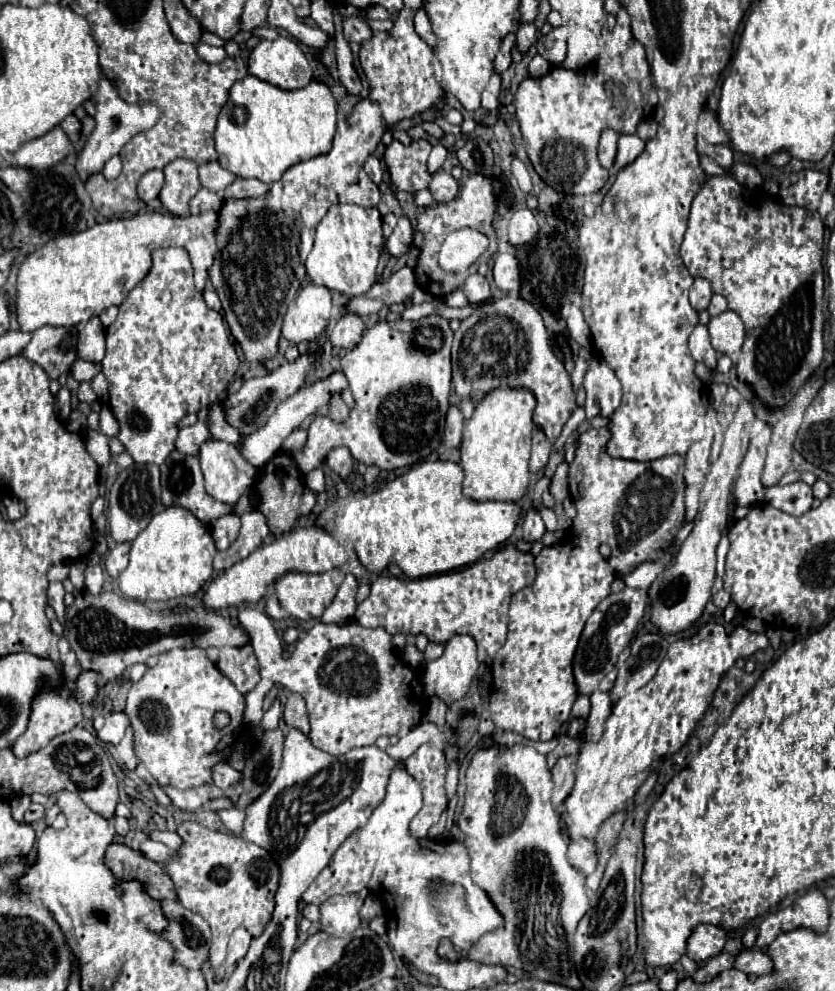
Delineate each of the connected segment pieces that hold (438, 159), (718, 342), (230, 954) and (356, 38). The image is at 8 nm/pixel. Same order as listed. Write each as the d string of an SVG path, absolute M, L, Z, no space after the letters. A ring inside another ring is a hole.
M443 144L433 146L433 150L431 150L431 154L429 154L429 160L427 160L429 168L435 168L433 164L443 164L443 162L445 162L445 156L447 156L447 150L445 150Z
M727 310L719 316L713 316L711 322L707 324L707 328L709 328L711 346L719 354L737 356L741 352L741 346L745 340L745 326L733 310Z
M237 928L229 940L229 948L227 948L227 962L237 962L241 960L251 944L251 936L245 928Z
M347 16L343 20L343 34L345 34L347 42L361 44L361 42L371 38L371 28L359 16Z

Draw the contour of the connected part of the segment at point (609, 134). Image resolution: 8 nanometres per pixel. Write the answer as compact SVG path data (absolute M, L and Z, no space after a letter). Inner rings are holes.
M605 130L601 134L601 142L599 142L599 162L603 168L611 168L615 162L615 154L617 154L617 132L613 130Z

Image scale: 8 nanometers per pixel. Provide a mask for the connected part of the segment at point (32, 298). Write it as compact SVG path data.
M207 210L197 216L171 216L159 212L131 218L107 220L77 234L49 240L31 252L17 272L15 316L21 332L35 332L41 326L71 328L99 316L109 306L119 306L131 288L145 278L151 268L151 252L165 246L183 246L195 268L195 288L203 292L209 266L215 260L217 212Z

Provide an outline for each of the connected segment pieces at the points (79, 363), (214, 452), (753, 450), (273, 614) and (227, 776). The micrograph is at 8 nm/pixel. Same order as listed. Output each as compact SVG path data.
M77 358L71 366L71 376L77 382L91 382L91 378L101 370L101 364L93 364L93 362L85 362L81 358Z
M207 440L199 452L201 468L205 474L205 490L215 500L235 506L243 492L247 492L257 476L235 446L219 440Z
M767 428L763 434L751 438L749 450L739 466L739 474L735 480L735 506L751 506L761 504L765 498L765 488L761 486L761 472L767 456L771 430Z
M269 594L267 600L265 600L265 614L267 614L269 618L273 618L273 620L287 618L287 612L279 606L279 602L277 602L277 598L275 598L273 594Z
M219 762L219 766L215 766L215 770L211 770L211 778L213 778L215 786L227 788L233 782L241 780L241 772L237 772L235 768L231 768L227 762Z

